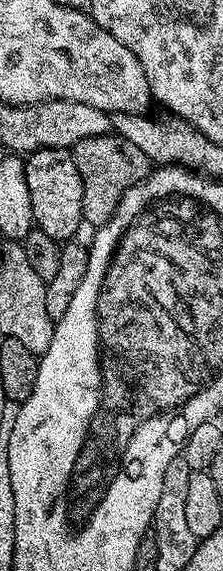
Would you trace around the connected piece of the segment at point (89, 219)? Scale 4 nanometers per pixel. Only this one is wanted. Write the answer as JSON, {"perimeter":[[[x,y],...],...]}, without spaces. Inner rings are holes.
{"perimeter":[[[117,132],[104,136],[88,136],[88,140],[80,140],[72,148],[76,160],[76,172],[80,172],[82,181],[82,220],[87,227],[97,228],[116,212],[118,201],[137,182],[142,182],[151,172],[152,163],[136,144],[128,144],[128,140],[121,138]]]}

